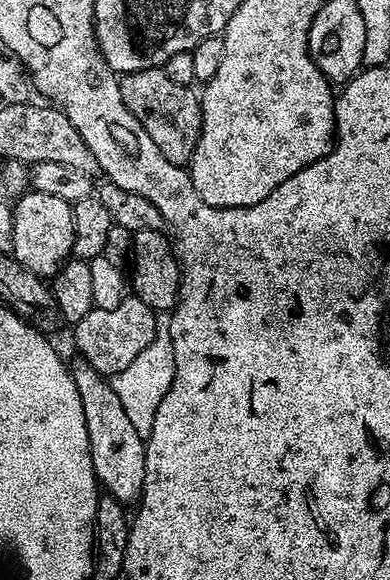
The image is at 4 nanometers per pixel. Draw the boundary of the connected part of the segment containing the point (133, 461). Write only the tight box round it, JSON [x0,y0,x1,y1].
[71,364,146,505]

